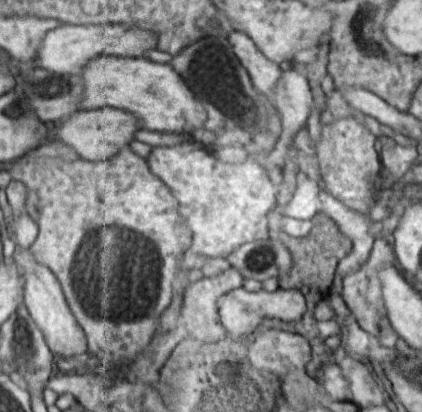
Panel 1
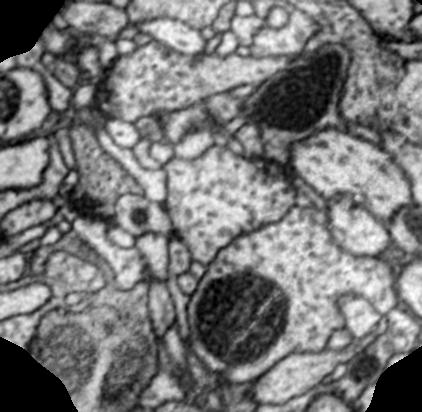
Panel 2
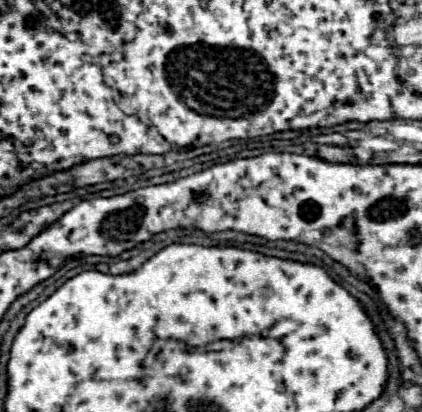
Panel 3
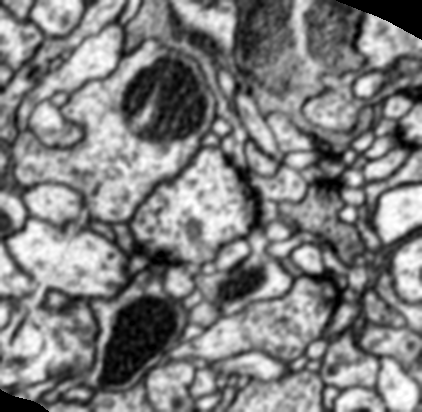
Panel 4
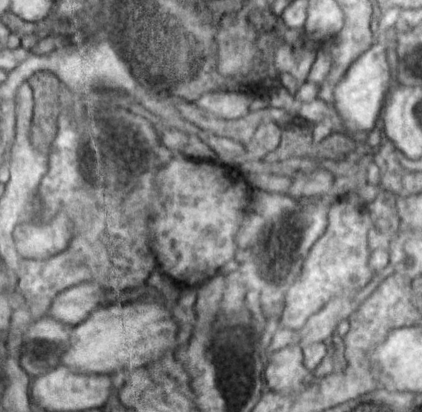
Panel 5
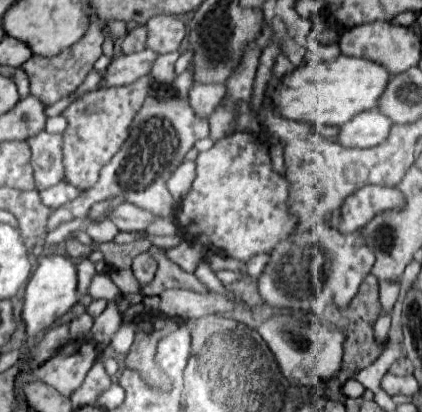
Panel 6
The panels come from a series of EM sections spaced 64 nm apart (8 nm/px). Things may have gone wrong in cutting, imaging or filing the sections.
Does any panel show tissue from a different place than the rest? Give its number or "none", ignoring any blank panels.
3

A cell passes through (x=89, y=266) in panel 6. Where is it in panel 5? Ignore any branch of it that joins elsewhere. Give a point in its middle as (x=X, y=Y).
(x=331, y=121)

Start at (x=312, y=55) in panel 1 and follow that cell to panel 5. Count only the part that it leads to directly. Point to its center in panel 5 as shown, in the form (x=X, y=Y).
(x=312, y=353)

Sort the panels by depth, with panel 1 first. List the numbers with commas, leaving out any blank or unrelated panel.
1, 2, 4, 5, 6

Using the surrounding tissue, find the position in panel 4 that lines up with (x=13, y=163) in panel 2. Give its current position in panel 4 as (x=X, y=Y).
(x=414, y=213)

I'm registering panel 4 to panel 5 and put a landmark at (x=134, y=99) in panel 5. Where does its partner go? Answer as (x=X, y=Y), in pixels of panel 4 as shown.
(x=217, y=74)

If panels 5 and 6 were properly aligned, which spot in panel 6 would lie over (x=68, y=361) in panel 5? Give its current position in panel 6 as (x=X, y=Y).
(x=377, y=76)

